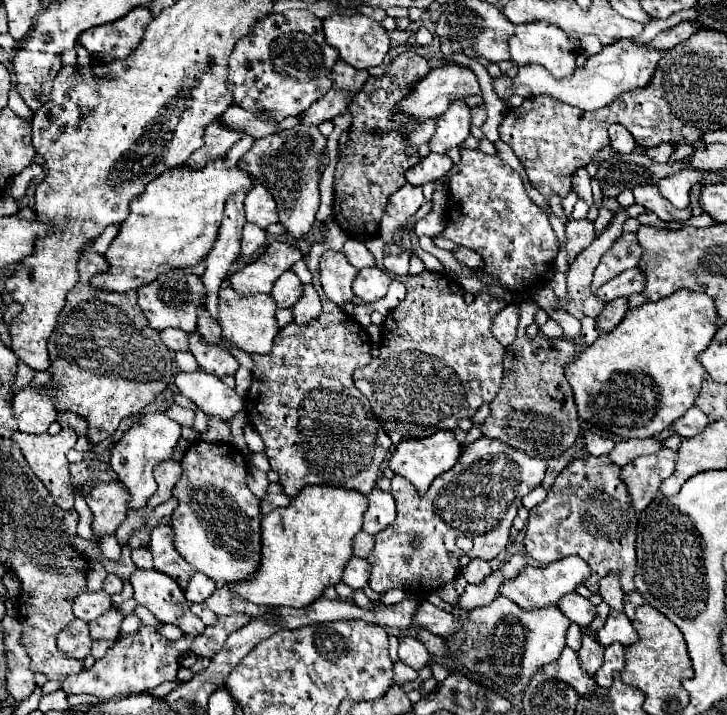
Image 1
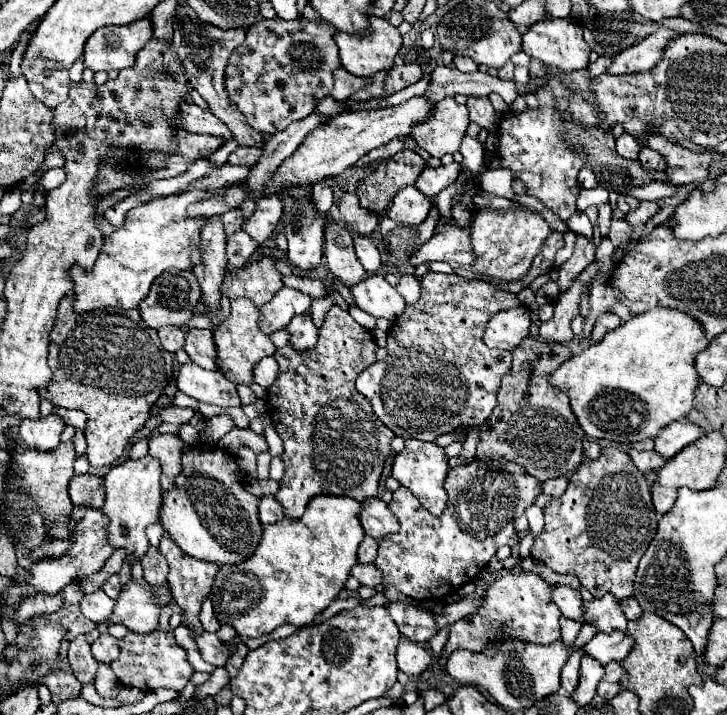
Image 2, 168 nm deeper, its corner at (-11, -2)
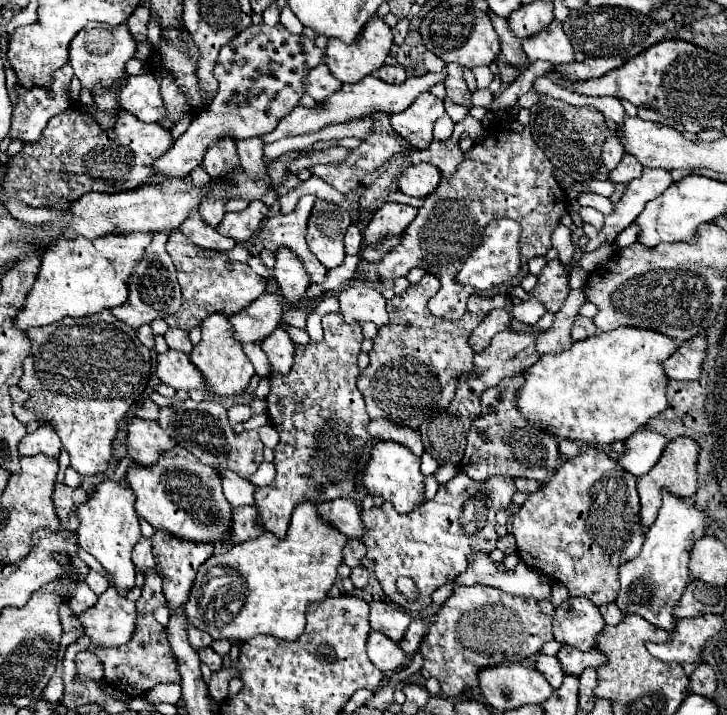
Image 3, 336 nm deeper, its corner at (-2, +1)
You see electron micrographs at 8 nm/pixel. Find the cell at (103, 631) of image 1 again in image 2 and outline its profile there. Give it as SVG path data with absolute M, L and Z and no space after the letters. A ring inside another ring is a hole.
M103 632L93 644L91 644L91 652L95 656L97 662L113 662L119 656L119 640L115 636L111 636L109 632Z

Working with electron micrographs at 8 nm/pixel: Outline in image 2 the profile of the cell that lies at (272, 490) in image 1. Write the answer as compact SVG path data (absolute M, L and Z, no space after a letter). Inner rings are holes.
M263 496L261 498L261 504L259 504L259 520L261 520L263 526L275 524L275 522L283 520L283 516L285 516L285 510L275 500L275 496Z

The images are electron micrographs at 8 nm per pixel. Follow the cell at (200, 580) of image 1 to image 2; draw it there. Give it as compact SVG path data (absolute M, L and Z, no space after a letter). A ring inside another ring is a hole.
M211 594L207 596L207 600L203 602L203 608L201 608L201 624L207 632L217 632L219 630L219 620L215 620L215 610L213 610L213 604L211 604Z

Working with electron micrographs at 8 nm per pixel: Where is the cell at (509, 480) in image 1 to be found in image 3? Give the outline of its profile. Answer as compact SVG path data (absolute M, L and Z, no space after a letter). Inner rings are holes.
M458 473L452 481L442 485L432 501L418 505L410 513L396 513L396 509L386 501L382 507L372 507L362 511L362 521L366 527L360 539L366 545L366 557L362 567L372 571L378 579L384 595L406 611L424 611L430 605L432 593L452 583L468 565L468 555L476 551L496 549L496 511L510 505L516 493L512 477L490 477L484 483L470 479L466 473ZM398 577L410 577L420 597L418 601L406 601L396 589Z

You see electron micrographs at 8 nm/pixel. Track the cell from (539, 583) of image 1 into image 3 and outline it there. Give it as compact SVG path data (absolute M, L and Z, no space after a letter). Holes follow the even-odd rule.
M454 585L452 595L442 603L440 611L434 615L434 625L430 625L426 637L422 639L420 653L424 657L424 665L420 673L424 679L436 677L440 681L440 691L444 695L458 697L464 691L464 687L478 687L480 669L512 661L530 661L536 653L540 653L546 641L552 641L552 617L540 611L536 599L514 597L486 585L474 585L474 587Z

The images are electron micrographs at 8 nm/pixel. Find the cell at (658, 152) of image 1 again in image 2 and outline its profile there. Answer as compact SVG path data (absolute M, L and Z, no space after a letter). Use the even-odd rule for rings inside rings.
M641 148L639 152L639 160L645 168L655 168L655 170L665 170L667 162L663 160L663 156L659 156L659 152L651 150L651 148Z

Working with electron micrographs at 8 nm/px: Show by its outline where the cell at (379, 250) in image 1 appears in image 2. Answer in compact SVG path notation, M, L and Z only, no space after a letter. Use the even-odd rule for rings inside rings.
M427 272L421 280L421 298L413 306L405 306L403 314L393 322L387 340L387 360L375 362L357 376L357 390L369 398L377 418L387 424L403 440L417 438L433 442L437 436L453 432L457 426L481 426L497 404L501 378L511 370L511 352L491 350L483 342L485 326L501 310L519 306L519 298L497 288L487 280L463 280Z

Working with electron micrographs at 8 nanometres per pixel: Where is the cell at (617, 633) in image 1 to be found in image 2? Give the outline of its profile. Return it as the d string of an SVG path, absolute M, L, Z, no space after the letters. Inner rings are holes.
M611 632L611 634L595 634L589 644L583 646L585 654L593 656L601 664L607 664L611 660L623 660L631 648L635 646L635 640L627 636L625 632Z

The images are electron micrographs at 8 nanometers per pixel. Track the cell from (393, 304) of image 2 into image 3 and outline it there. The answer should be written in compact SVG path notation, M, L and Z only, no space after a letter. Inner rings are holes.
M352 281L350 287L338 295L338 303L346 323L372 321L382 327L388 321L386 299L376 291L372 281Z

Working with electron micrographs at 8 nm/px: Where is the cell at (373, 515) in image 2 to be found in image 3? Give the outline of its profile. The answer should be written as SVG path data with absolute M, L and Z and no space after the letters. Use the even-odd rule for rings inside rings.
M334 499L328 503L318 505L318 515L328 525L334 525L334 529L342 531L342 535L350 539L360 539L364 535L360 509L354 503L354 499Z

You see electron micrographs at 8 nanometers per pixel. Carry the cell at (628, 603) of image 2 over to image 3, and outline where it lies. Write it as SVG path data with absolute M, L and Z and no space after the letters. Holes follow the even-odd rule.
M610 603L610 605L602 605L602 607L598 607L598 609L600 609L602 619L604 619L606 625L618 625L618 623L624 619L622 611L618 611L614 603Z

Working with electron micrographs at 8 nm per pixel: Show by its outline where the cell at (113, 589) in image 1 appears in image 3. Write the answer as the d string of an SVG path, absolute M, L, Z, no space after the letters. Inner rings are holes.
M88 571L88 575L84 577L84 583L86 583L96 595L102 595L102 593L110 587L108 579L106 579L102 573L96 573L96 571Z

